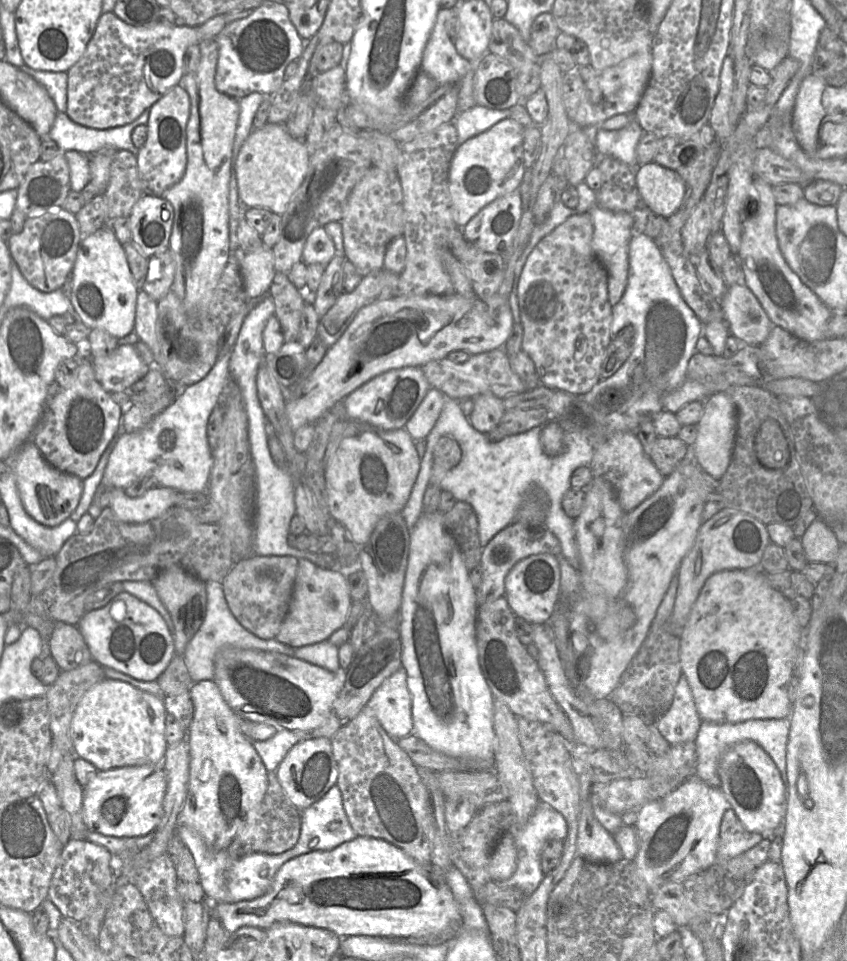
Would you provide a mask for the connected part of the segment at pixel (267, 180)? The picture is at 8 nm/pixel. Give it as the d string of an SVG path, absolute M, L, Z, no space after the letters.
M270 123L253 129L240 148L235 164L238 195L246 208L261 207L282 215L301 186L309 167L305 140L293 138L285 125Z

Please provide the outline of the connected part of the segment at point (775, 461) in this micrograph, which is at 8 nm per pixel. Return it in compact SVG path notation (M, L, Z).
M772 419L762 423L754 442L759 462L769 469L784 468L790 459L787 440L780 425Z

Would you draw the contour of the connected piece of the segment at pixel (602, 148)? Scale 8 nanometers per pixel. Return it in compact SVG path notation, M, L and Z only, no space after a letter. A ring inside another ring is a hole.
M634 117L627 126L619 130L601 127L584 127L583 130L593 141L598 154L611 156L637 168L636 146L645 132Z

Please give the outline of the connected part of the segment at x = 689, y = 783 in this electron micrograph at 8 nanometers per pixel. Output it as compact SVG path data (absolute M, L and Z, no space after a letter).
M692 776L667 795L637 809L634 828L638 852L634 862L650 891L665 882L693 877L715 863L720 825L728 808L730 804L720 788L711 787Z

